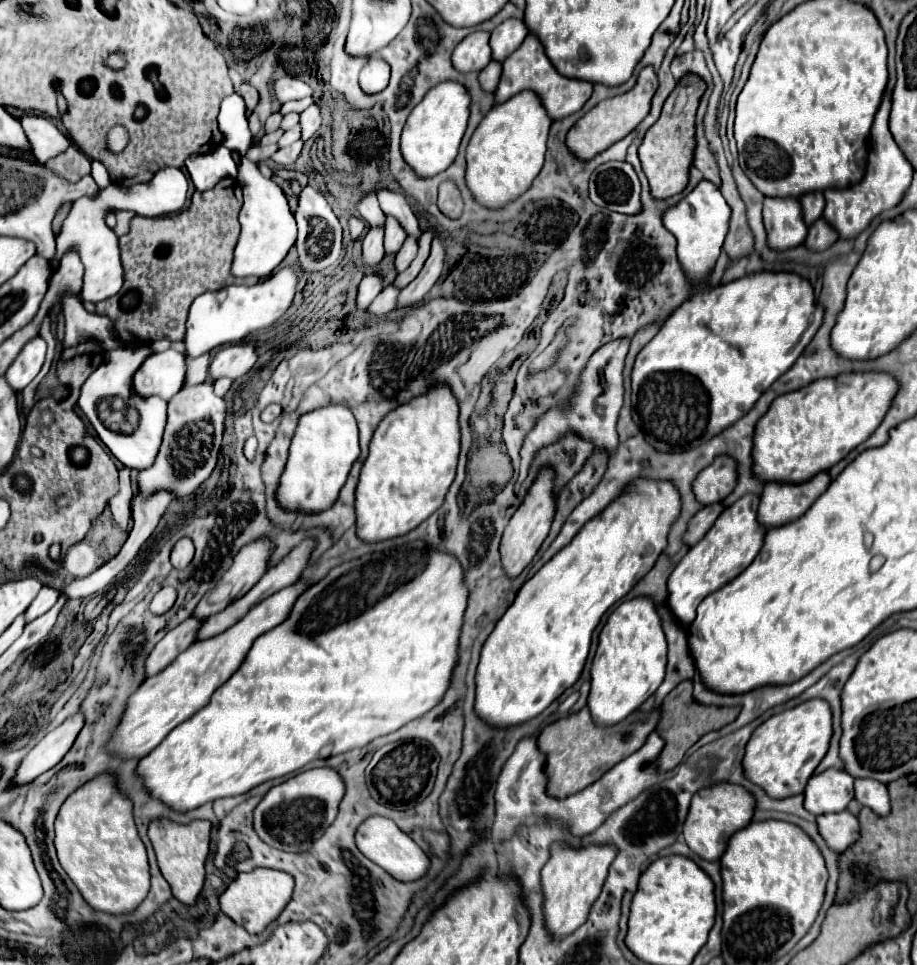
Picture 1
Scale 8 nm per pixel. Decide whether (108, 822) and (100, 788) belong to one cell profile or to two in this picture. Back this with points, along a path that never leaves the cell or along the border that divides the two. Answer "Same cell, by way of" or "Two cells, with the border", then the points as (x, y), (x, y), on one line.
Same cell, by way of (102, 817)

